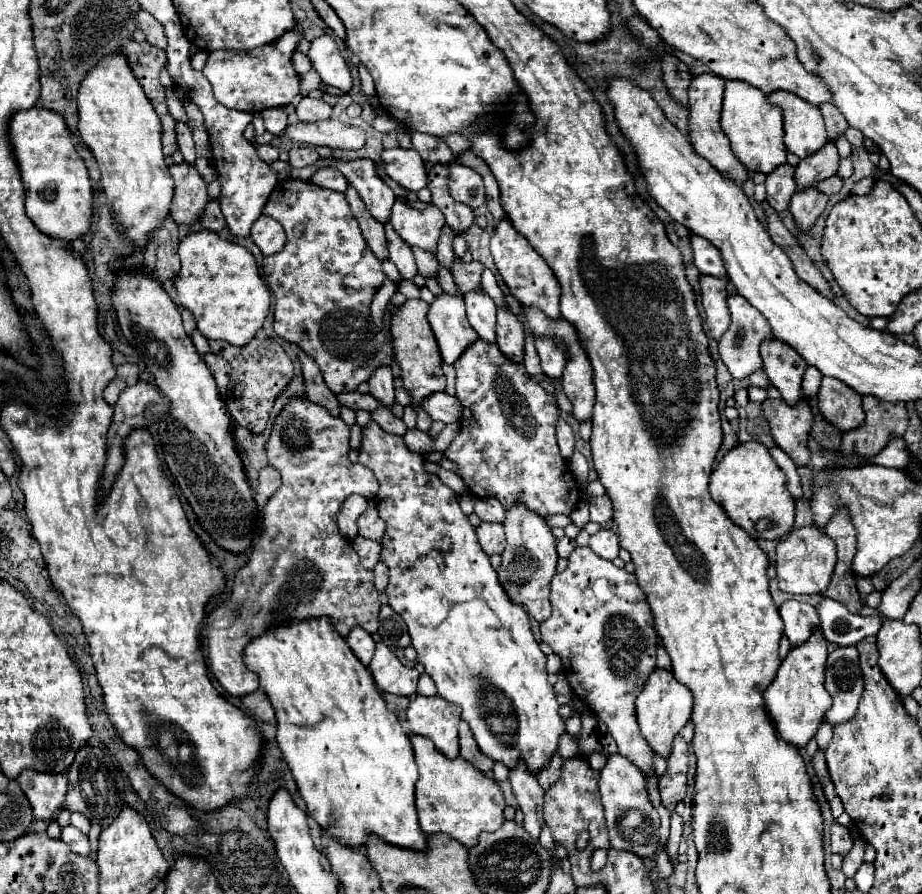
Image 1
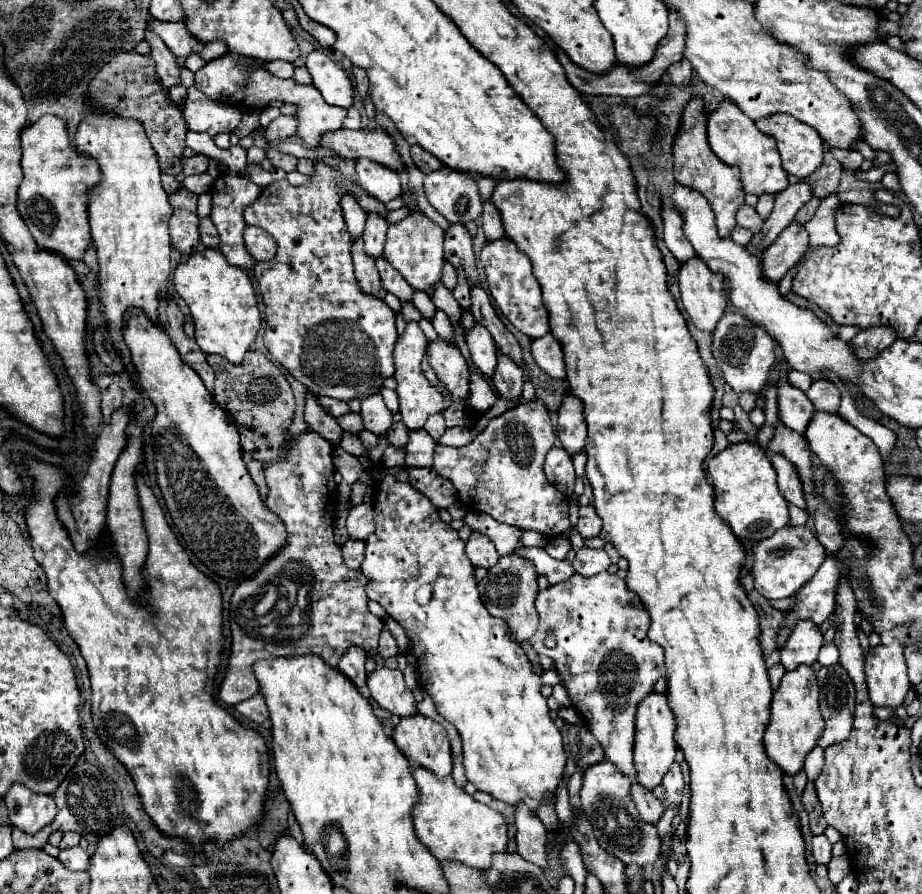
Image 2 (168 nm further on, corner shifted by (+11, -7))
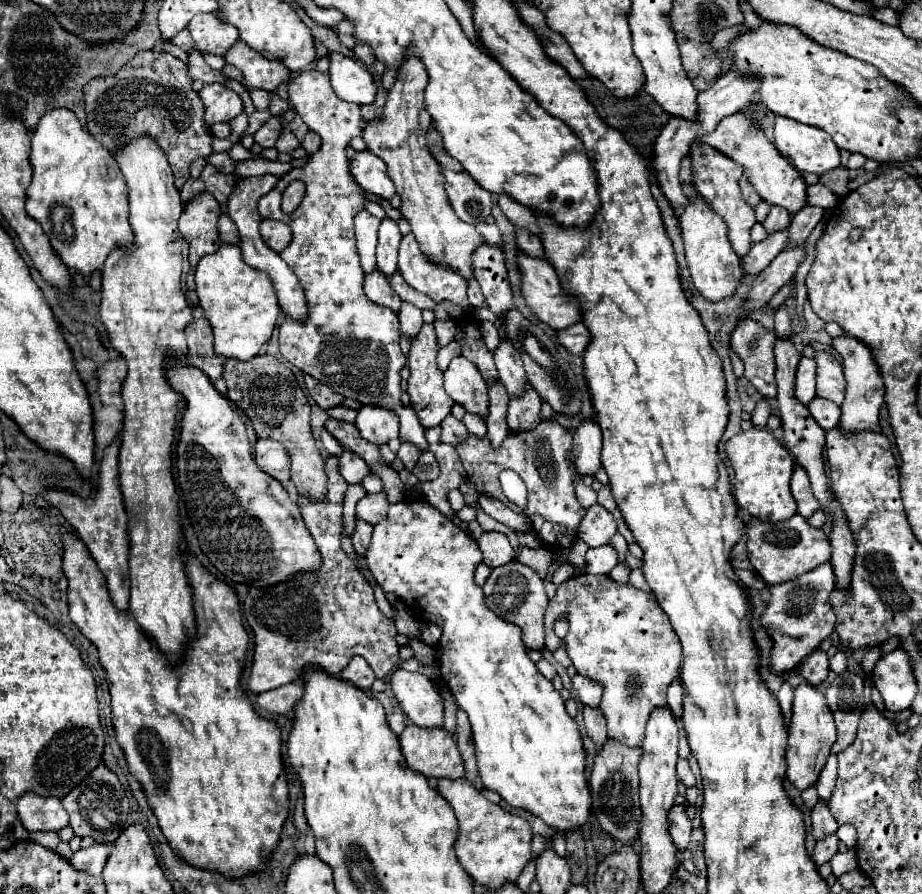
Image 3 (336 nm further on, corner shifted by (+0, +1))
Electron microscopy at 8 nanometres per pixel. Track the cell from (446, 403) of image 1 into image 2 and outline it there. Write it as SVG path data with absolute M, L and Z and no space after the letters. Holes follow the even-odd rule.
M435 414L435 416L431 416L429 420L427 420L427 424L425 424L425 430L435 438L435 440L439 440L441 438L441 434L445 432L445 418L443 418L443 414Z

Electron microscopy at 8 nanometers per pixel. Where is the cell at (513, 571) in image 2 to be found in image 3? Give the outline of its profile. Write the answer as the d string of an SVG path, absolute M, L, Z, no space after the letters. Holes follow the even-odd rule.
M512 560L504 566L494 568L492 574L488 576L486 584L482 586L482 590L486 594L486 602L488 602L490 610L494 614L498 614L504 620L518 624L522 628L522 640L524 640L526 648L540 650L544 646L544 612L548 606L548 596L544 592L544 582L536 574L536 570L532 570L526 564L520 564L518 560Z

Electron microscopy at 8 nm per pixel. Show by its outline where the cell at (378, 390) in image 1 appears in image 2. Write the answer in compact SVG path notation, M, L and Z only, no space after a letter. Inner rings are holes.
M375 394L375 396L369 396L367 400L363 400L359 414L363 420L363 428L373 432L375 436L385 436L385 432L393 424L393 414L383 404L381 394Z

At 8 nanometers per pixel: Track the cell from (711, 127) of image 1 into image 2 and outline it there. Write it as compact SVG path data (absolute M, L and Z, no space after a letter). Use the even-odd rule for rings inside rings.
M695 96L689 100L689 104L683 112L679 134L673 144L675 180L677 180L677 184L683 184L687 188L701 192L709 200L713 214L715 214L717 232L719 232L719 236L727 238L727 236L731 236L731 232L735 228L735 212L743 204L745 192L743 192L743 186L739 184L739 168L727 168L727 164L723 164L709 148L705 122L703 122L705 120L703 108L705 108L705 102L699 96Z

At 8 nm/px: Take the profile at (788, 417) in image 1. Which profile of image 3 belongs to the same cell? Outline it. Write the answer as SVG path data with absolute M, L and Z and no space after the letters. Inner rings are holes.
M794 464L790 490L792 490L792 496L794 496L796 504L798 504L798 514L802 514L804 518L810 518L820 508L818 500L812 494L808 474L806 474L806 470L800 464Z

